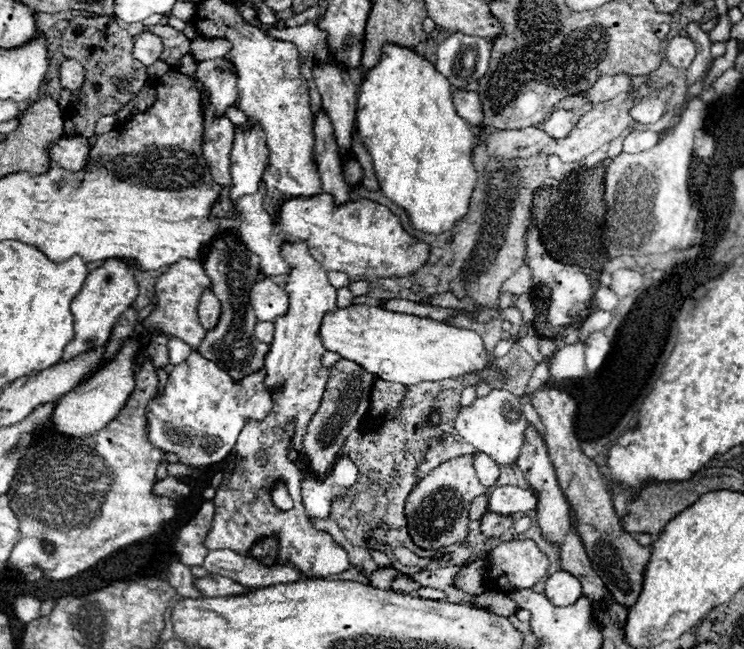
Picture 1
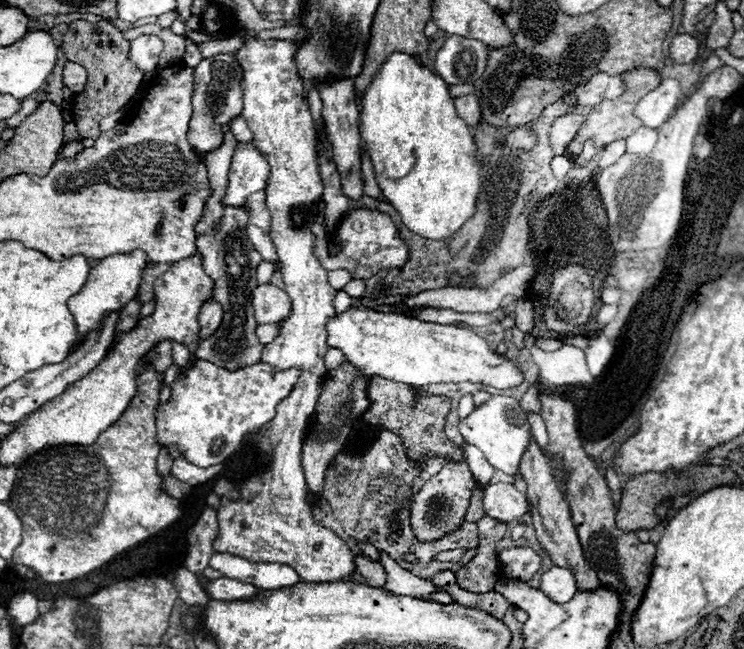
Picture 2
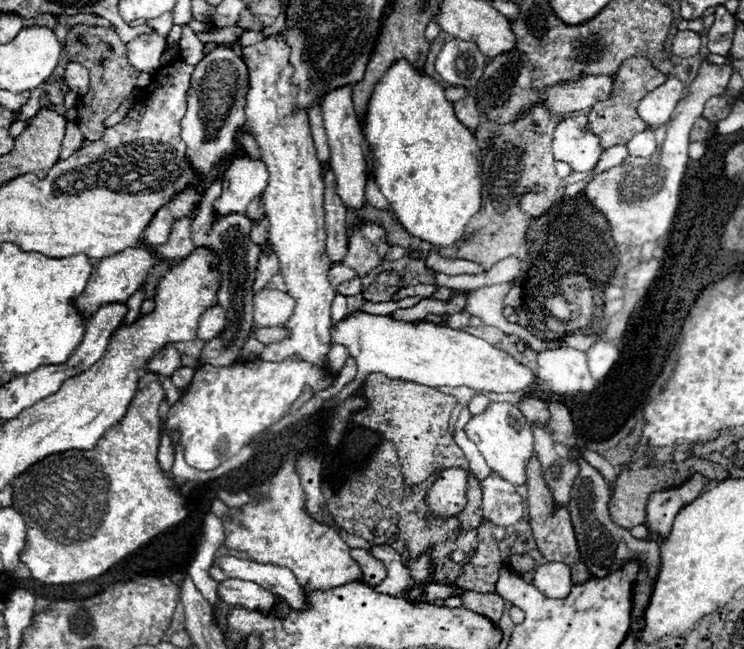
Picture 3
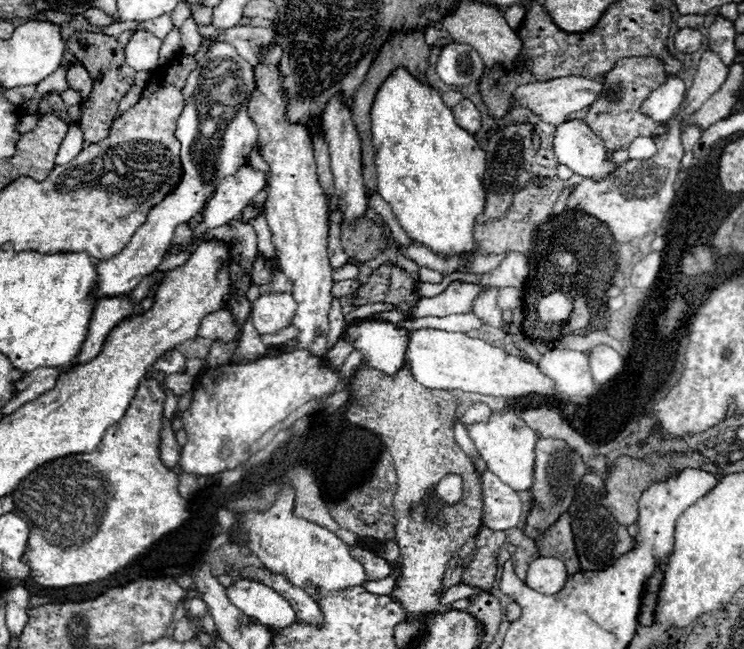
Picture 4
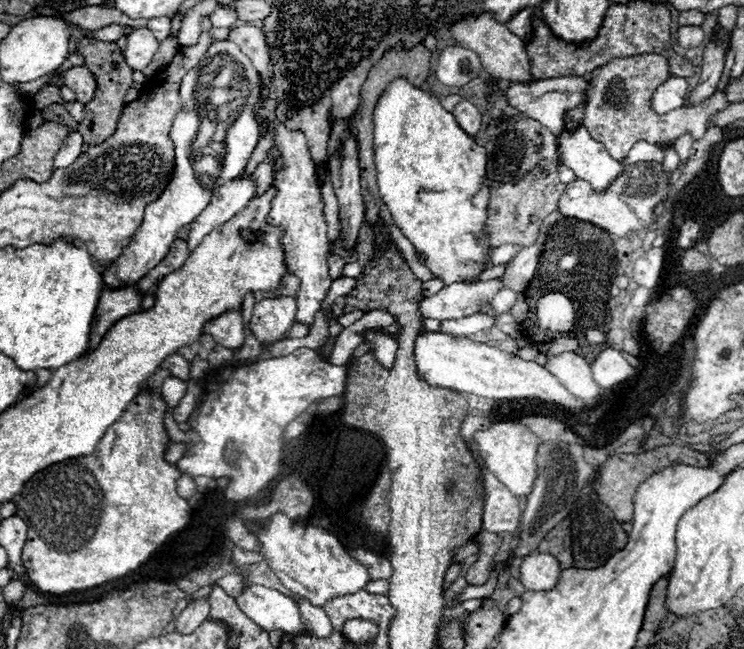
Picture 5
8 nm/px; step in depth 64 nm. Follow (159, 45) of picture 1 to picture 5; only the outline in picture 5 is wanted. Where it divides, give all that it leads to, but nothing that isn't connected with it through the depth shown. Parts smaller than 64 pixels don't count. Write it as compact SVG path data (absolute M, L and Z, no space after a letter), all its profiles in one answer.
M138 28L128 34L128 46L124 50L126 64L132 70L144 70L146 64L152 62L152 57L157 50L157 39L147 28Z

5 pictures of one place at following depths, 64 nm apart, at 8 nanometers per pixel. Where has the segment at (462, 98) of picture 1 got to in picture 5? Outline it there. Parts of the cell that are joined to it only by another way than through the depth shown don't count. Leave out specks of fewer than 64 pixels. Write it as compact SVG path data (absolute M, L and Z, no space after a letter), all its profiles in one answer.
M460 100L460 104L452 110L456 122L462 126L462 130L466 130L466 134L470 136L476 136L480 126L482 126L482 120L480 120L480 112L478 108L468 102L468 100Z

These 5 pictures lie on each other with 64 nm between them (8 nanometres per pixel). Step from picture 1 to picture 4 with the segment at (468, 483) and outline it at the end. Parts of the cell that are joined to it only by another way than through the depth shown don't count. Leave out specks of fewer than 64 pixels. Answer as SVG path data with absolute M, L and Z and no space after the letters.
M446 474L436 486L436 496L448 506L458 504L462 500L462 476Z

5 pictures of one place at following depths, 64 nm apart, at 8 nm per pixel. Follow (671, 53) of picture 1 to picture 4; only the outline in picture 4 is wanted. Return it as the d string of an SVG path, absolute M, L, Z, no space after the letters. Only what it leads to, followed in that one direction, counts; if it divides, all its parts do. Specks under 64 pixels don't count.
M692 28L678 30L678 34L674 36L674 46L676 46L676 50L680 50L684 54L692 54L692 52L700 50L700 46L702 46L700 30L692 30Z

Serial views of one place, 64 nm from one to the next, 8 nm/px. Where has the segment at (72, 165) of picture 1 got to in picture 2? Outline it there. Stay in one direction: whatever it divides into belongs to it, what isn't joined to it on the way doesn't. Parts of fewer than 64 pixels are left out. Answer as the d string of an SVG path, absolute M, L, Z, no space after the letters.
M82 140L72 142L72 144L62 144L62 148L58 150L58 160L70 160L70 158L78 156L82 150L84 150Z

